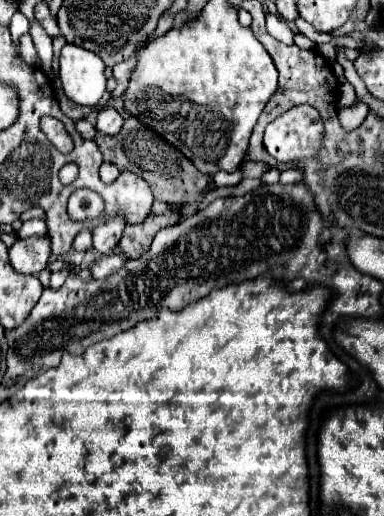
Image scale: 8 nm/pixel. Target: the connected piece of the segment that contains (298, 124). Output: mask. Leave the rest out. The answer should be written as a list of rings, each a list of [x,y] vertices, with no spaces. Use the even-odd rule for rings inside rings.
[[[297,105],[267,125],[265,149],[277,161],[295,163],[301,159],[315,157],[319,153],[319,149],[323,147],[323,135],[325,135],[325,127],[323,127],[323,119],[321,119],[319,111],[311,105]]]

